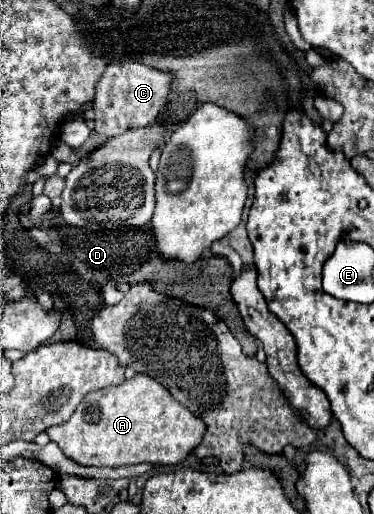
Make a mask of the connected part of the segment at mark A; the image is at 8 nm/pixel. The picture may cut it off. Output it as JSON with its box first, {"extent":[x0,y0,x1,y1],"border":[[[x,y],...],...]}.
{"extent":[46,374,204,466],"border":[[[138,374],[120,386],[86,394],[70,420],[46,430],[48,438],[80,466],[122,464],[178,464],[204,436],[204,422],[188,408],[174,402],[170,392],[156,380]]]}

